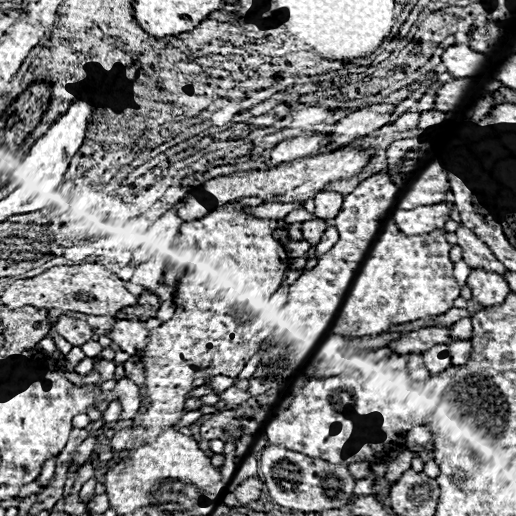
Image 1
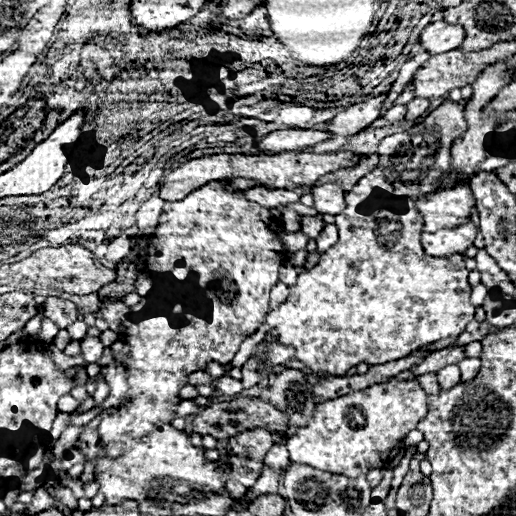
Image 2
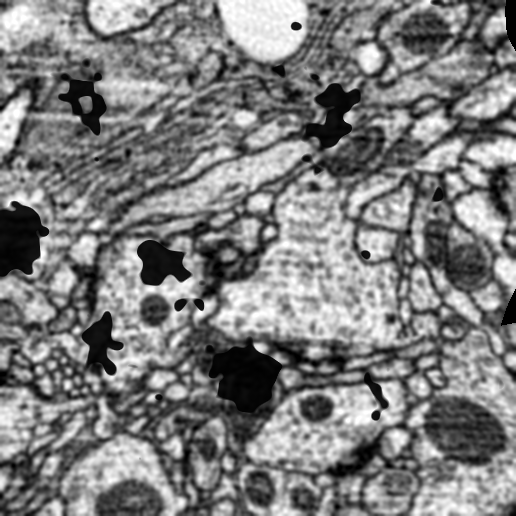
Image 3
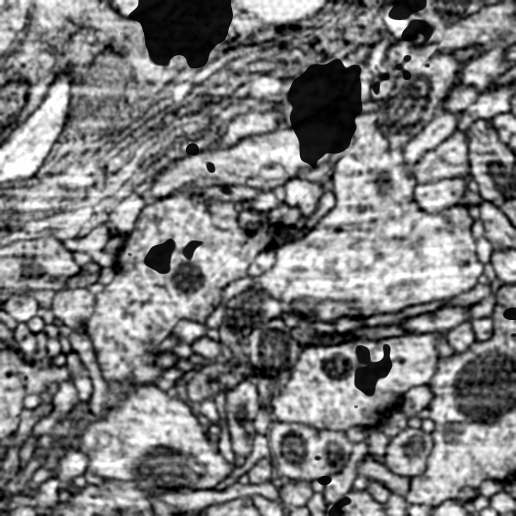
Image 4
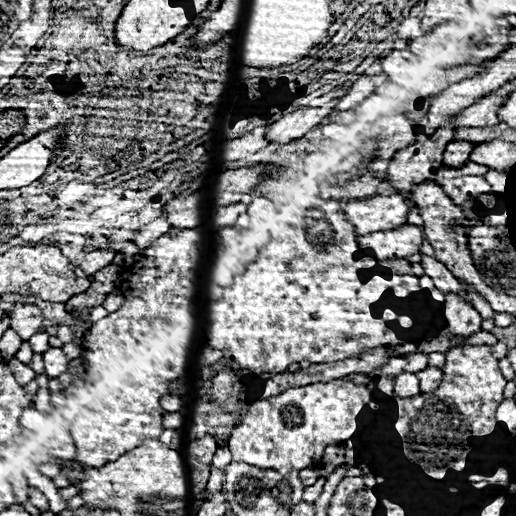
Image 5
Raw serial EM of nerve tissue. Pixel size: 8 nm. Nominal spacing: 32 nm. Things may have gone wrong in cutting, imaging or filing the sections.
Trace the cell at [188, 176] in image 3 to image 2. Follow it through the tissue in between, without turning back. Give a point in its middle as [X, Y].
[290, 140]

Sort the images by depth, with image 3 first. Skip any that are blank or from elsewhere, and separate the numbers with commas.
3, 4, 1, 2, 5

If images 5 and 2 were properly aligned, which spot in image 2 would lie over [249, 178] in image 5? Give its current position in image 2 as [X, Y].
[315, 165]

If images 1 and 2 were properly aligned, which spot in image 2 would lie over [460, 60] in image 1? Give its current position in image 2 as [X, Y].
[434, 37]

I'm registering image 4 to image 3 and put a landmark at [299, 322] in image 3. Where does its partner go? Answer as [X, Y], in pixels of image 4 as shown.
[345, 282]

